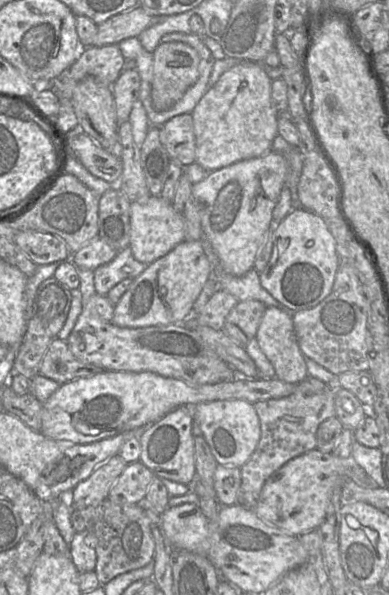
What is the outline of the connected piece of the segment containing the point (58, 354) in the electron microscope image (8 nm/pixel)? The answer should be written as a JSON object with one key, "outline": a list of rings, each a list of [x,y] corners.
{"outline":[[[53,338],[51,341],[47,351],[43,356],[39,368],[39,373],[41,375],[56,381],[60,385],[77,378],[91,377],[102,371],[106,370],[102,370],[92,364],[84,363],[78,360],[68,348],[67,342],[60,340],[59,338]]]}

